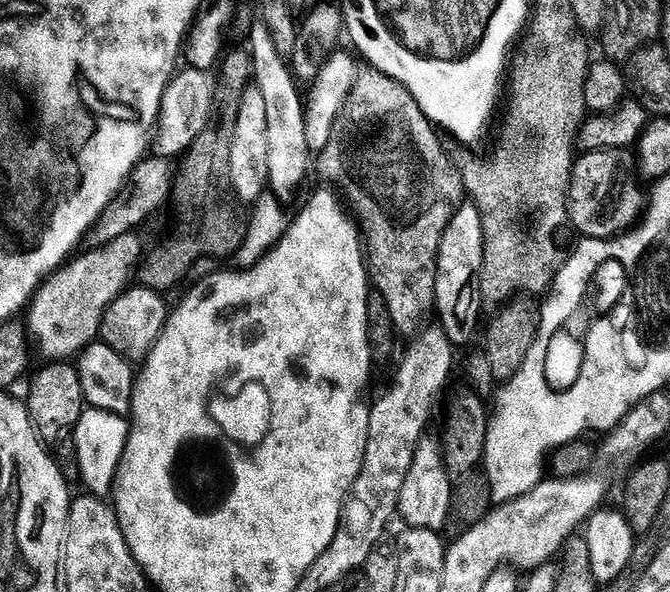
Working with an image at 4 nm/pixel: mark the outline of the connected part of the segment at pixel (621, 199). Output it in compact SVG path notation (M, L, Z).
M615 148L598 149L583 153L572 165L568 187L568 223L580 231L581 237L606 240L621 237L645 215L646 192L640 189L641 181L634 175L633 165L632 168L628 165L624 155L623 151Z

